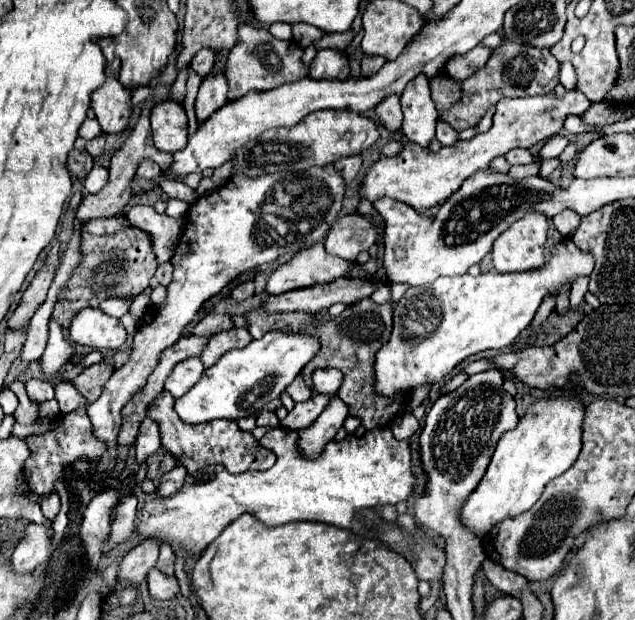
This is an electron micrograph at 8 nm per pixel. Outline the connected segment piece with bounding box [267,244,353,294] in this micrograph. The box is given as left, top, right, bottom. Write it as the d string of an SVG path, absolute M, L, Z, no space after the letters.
M313 244L299 250L289 262L281 264L267 280L269 294L283 294L295 288L333 282L347 274L353 262L325 252L323 244Z

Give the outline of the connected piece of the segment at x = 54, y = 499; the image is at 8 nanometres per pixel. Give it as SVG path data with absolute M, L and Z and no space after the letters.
M57 494L45 496L43 502L41 502L41 512L43 512L43 516L47 520L53 520L57 516L57 512L59 512L59 496Z

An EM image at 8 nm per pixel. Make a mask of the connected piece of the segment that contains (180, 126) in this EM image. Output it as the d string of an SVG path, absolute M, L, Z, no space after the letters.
M165 100L151 110L153 144L161 152L179 152L187 146L187 114L181 104Z

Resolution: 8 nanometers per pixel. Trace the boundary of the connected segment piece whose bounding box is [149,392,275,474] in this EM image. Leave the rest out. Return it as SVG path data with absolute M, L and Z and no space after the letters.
M161 392L157 396L159 404L151 402L149 412L155 416L155 422L161 426L161 446L167 454L171 454L179 464L187 466L189 472L197 472L209 464L221 464L231 474L247 472L247 470L269 470L275 464L275 454L259 444L251 432L243 432L237 422L229 420L213 420L211 424L183 424L177 412L173 410L173 396L169 392Z

